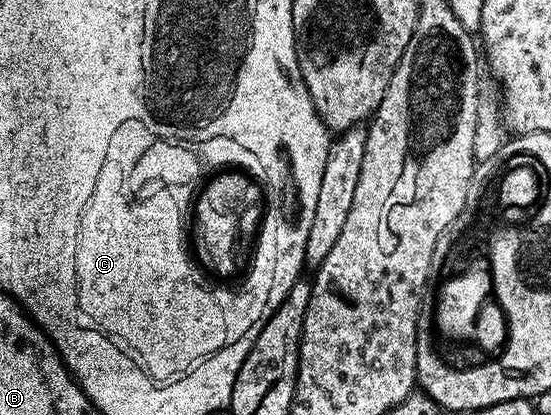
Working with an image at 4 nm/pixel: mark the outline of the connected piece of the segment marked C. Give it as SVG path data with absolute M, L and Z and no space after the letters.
M111 148L106 164L102 164L102 173L98 173L98 185L94 185L94 193L86 205L80 218L78 233L78 249L76 250L76 292L80 302L80 310L85 320L91 316L113 331L130 346L138 350L144 358L144 366L157 378L167 378L184 370L199 358L207 355L222 344L224 337L224 321L216 307L216 291L214 281L200 279L200 273L192 264L188 264L187 256L182 251L180 227L178 227L178 209L170 197L170 193L154 193L148 195L150 189L158 189L156 183L134 183L136 169L128 169L130 165L120 163L118 153Z

